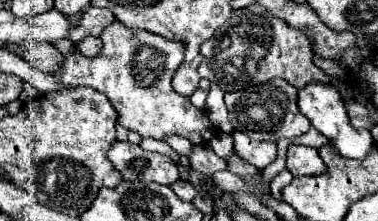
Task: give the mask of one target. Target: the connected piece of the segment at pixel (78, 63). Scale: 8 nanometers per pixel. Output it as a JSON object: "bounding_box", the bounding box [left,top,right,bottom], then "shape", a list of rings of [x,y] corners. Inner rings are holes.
{"bounding_box":[54,19,214,145],"shape":[[[118,19],[104,29],[102,43],[104,47],[97,57],[85,57],[78,50],[66,55],[54,77],[66,87],[86,85],[102,91],[118,111],[118,123],[138,131],[142,137],[162,139],[176,133],[194,145],[208,143],[214,137],[206,111],[192,107],[190,99],[178,95],[170,85],[172,75],[184,61],[182,45],[144,29],[128,29]]]}

